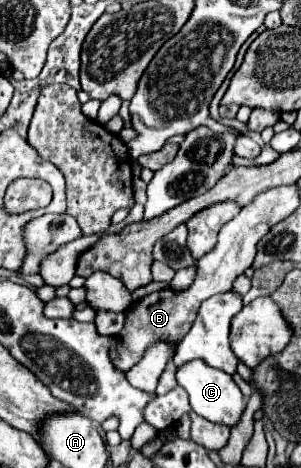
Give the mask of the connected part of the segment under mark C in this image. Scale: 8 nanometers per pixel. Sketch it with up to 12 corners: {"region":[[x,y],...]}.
{"region":[[202,360],[176,368],[196,414],[234,426],[246,400]]}

